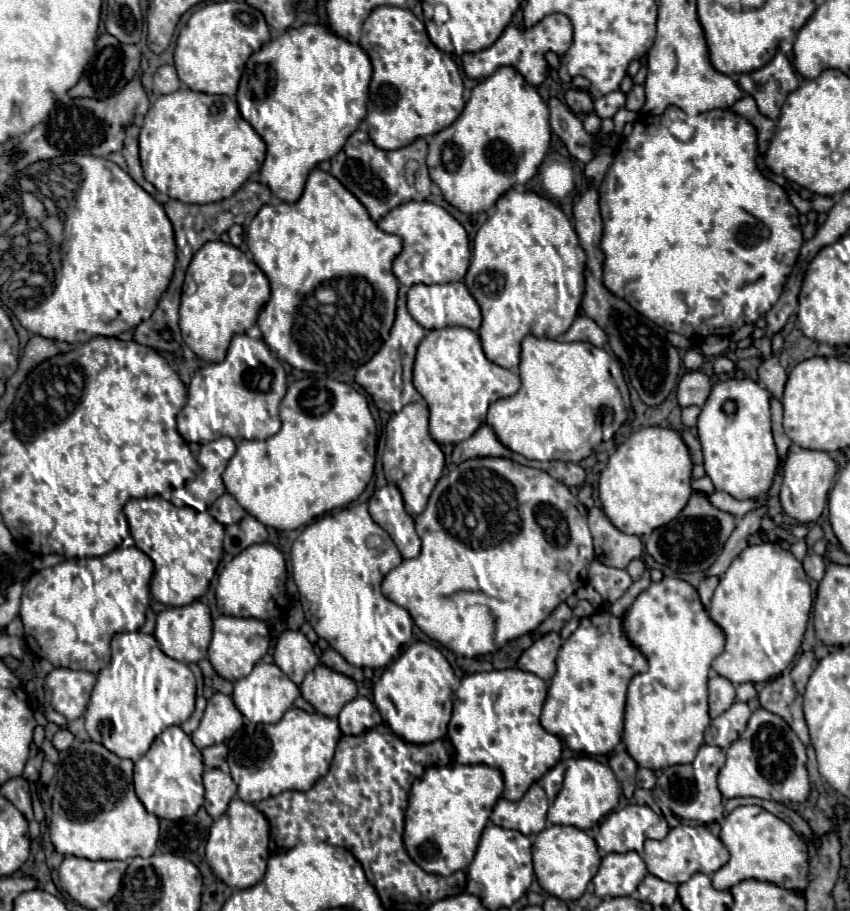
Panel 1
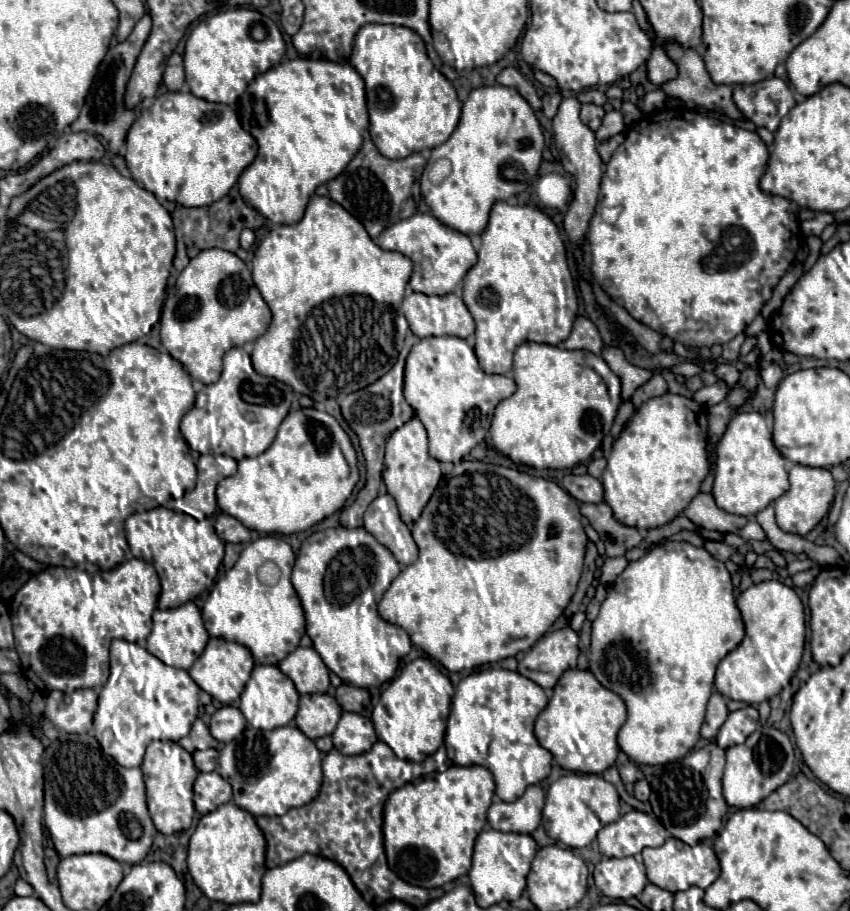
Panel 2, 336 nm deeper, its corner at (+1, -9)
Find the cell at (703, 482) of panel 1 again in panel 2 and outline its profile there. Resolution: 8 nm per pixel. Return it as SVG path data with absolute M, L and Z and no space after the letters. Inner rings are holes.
M755 520L748 521L748 523L739 530L738 534L746 540L766 540L763 529Z

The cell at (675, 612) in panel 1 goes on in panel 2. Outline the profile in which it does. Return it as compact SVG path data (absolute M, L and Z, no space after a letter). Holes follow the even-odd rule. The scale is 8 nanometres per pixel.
M689 542L653 546L641 560L629 562L625 572L607 588L607 598L593 622L589 670L627 704L627 720L619 730L617 744L635 764L667 764L693 750L711 696L715 668L727 652L737 648L743 634L743 620L735 606L731 576L725 564L715 560L705 548L695 548ZM641 670L647 672L647 682L641 682Z

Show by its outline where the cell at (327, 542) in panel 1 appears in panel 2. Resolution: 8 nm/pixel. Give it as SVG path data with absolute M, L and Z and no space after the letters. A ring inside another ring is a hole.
M325 528L321 532L313 532L299 548L291 582L305 610L307 634L313 640L313 648L319 652L325 666L347 684L369 688L389 682L399 668L399 660L411 650L409 634L403 628L385 622L377 612L377 602L399 572L401 568L393 554L369 532L365 532L365 528Z

